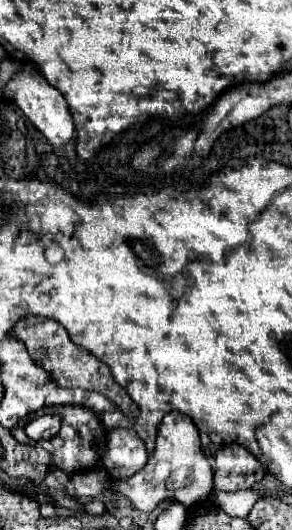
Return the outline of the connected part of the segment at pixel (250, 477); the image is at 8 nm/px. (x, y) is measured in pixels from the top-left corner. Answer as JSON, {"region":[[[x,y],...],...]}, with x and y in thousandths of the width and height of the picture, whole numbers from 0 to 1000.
{"region":[[[784,838],[743,849],[729,921],[764,928],[866,921],[908,894],[908,879],[853,849],[825,838]]]}

